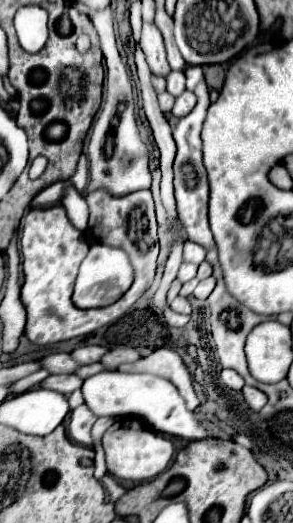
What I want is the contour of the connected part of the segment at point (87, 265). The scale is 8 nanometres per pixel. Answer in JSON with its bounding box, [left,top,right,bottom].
[72,242,134,308]

